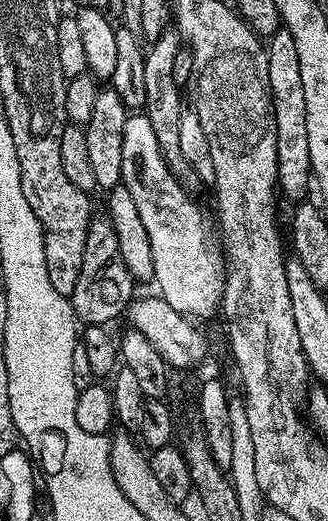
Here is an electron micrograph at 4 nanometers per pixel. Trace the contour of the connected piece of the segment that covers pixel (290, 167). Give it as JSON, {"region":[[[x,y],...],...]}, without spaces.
{"region":[[[282,26],[268,37],[265,45],[268,58],[268,86],[276,118],[277,187],[293,202],[307,199],[306,191],[312,188],[312,162],[308,154],[308,114],[304,106],[304,81],[300,79],[300,53],[290,31]]]}

